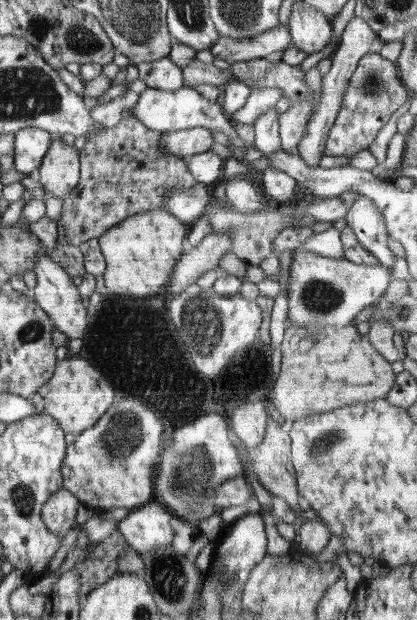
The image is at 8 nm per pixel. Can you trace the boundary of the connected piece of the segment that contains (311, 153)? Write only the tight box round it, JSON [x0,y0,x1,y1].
[297,17,381,166]

